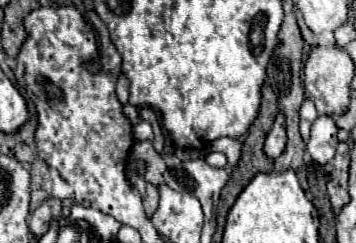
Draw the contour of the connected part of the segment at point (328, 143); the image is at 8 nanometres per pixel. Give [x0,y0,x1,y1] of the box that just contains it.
[306,115,338,165]

